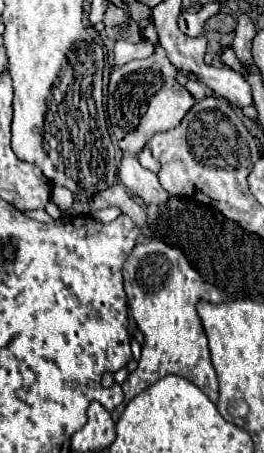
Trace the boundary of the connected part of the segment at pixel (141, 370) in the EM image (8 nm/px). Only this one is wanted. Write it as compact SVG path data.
M149 239L145 243L135 245L129 259L123 267L125 277L125 293L129 301L131 317L135 319L137 327L141 329L145 343L141 347L141 359L135 371L123 383L125 401L111 413L113 421L119 421L121 413L125 411L127 403L151 387L165 375L179 375L209 397L209 401L217 401L217 375L211 365L207 337L201 327L201 319L197 315L195 305L199 301L221 303L221 291L215 285L203 281L203 277L189 265L181 249L169 247L159 239Z

